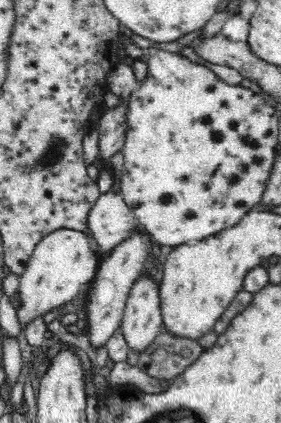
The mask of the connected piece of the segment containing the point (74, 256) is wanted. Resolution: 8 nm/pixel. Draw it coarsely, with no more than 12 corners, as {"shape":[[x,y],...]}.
{"shape":[[57,230],[19,277],[17,316],[72,302],[102,256],[88,234]]}

